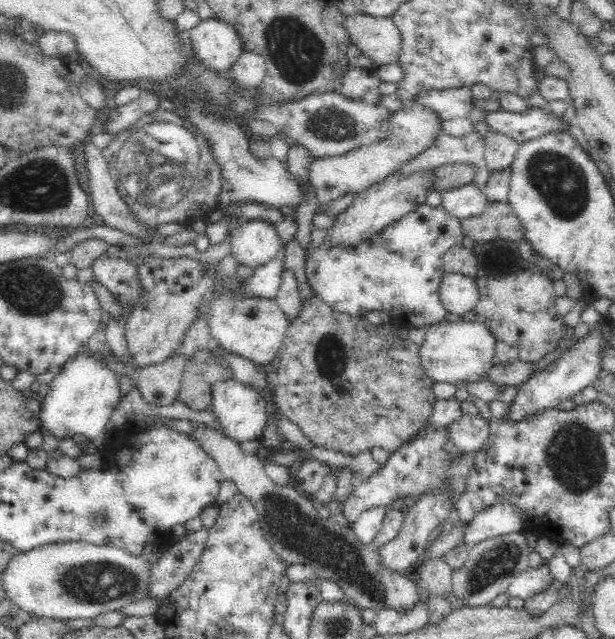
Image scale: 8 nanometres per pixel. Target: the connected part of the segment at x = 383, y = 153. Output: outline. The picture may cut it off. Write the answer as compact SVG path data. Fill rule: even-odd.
M413 102L392 112L388 121L390 121L390 132L386 140L366 144L358 150L346 152L344 156L312 159L309 162L307 175L318 203L327 205L331 200L336 200L346 193L360 192L372 183L384 180L388 175L394 174L402 163L412 160L414 156L426 150L434 142L435 134L442 132L442 127L439 126L442 123L440 118L429 108L417 106Z

